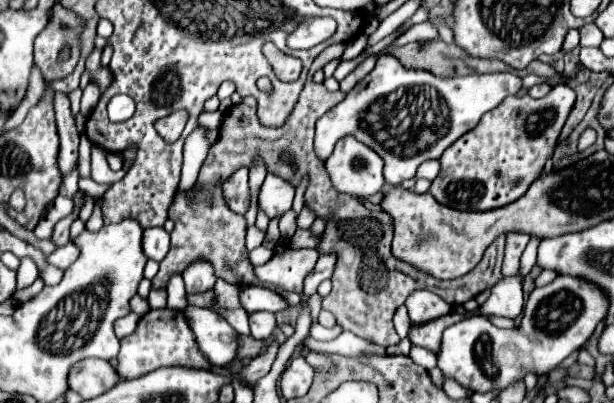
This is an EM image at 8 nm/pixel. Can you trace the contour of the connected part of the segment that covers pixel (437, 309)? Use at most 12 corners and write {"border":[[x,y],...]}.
{"border":[[432,291],[406,299],[412,325],[448,315],[452,307]]}

